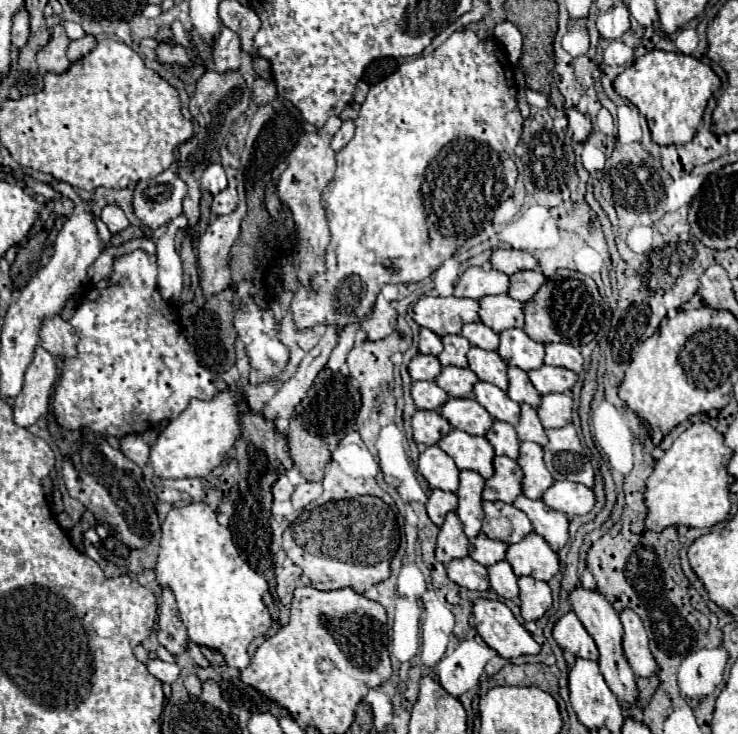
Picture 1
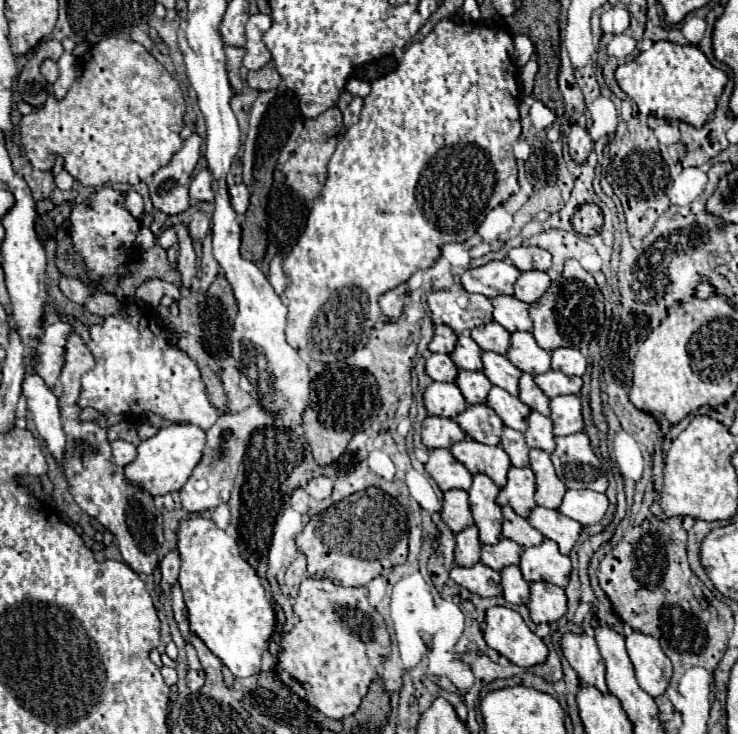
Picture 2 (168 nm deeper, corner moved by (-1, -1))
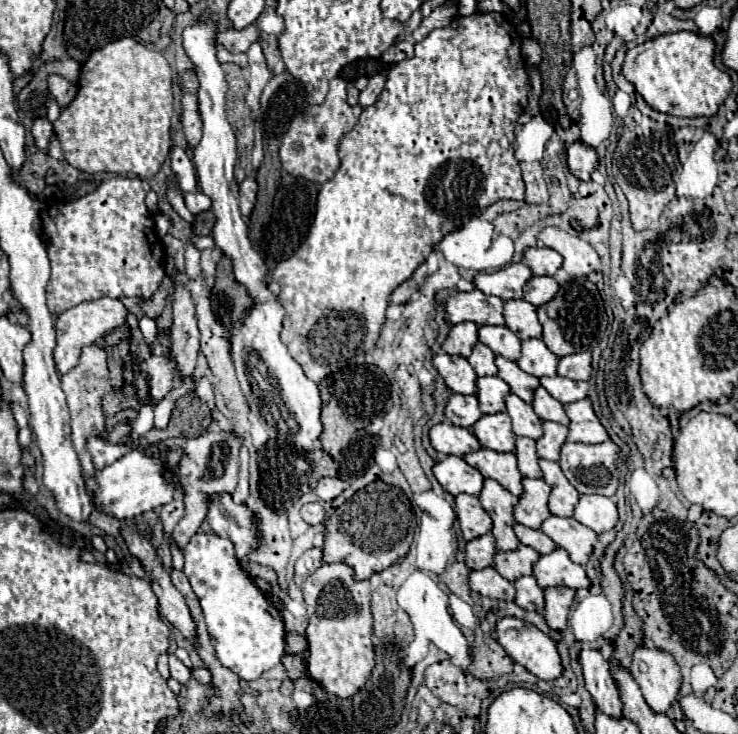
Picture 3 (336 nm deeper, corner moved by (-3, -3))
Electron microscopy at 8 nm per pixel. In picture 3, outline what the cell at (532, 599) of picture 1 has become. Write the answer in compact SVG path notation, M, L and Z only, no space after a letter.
M565 586L545 588L545 622L551 630L565 630L575 590Z

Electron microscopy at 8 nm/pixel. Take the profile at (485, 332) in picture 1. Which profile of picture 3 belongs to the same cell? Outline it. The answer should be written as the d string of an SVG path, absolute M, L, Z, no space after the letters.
M481 326L479 340L507 360L517 360L521 356L521 340L507 326Z

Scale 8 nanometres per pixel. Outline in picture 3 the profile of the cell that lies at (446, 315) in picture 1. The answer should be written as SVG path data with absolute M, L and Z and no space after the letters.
M479 290L471 292L455 292L445 298L443 308L447 312L449 324L459 322L475 322L483 324L503 324L503 300L495 296L485 296Z

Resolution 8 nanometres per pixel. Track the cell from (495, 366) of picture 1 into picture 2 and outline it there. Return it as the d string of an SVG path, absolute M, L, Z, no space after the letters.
M483 352L483 372L499 388L505 388L509 394L519 396L519 378L521 370L515 368L507 356L495 352Z

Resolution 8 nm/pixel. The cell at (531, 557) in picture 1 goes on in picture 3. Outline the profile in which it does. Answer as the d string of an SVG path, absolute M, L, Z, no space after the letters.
M555 548L551 554L543 554L533 566L533 576L541 588L567 586L577 590L589 586L583 566L571 562L563 548Z

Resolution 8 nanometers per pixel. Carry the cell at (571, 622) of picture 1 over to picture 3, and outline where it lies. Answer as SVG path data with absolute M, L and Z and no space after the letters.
M585 648L579 652L579 664L585 676L585 688L593 696L597 708L609 716L621 716L621 700L615 680L609 672L609 662L601 656L599 650Z

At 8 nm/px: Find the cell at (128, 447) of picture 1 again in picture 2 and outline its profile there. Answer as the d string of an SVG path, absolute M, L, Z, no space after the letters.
M125 440L111 442L111 462L113 464L125 466L129 464L129 460L133 460L135 454L137 454L137 448L131 442L125 442Z

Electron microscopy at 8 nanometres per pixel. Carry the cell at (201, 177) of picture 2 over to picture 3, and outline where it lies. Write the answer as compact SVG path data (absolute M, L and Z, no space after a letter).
M201 190L187 192L183 198L185 198L185 204L191 210L191 214L199 214L199 212L205 212L211 208L211 198L207 198Z

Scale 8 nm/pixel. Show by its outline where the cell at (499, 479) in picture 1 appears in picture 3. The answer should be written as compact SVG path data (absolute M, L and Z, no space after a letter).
M523 478L523 494L519 496L513 518L529 528L539 528L545 518L551 516L547 510L547 498L551 488L541 478Z

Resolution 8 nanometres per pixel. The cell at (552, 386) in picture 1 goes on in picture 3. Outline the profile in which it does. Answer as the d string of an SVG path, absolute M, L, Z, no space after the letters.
M553 376L553 378L541 378L541 386L561 404L571 404L575 400L581 400L587 396L589 384L587 382L575 382L563 376Z

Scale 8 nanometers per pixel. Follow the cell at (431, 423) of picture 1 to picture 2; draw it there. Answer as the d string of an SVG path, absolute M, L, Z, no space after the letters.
M427 416L423 422L423 444L429 450L435 448L451 448L453 444L467 438L467 434L459 428L457 422L441 416Z

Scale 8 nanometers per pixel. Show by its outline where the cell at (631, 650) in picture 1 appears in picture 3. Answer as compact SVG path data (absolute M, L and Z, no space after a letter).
M639 646L633 652L629 670L641 686L641 692L651 710L667 712L681 686L681 672L675 658L665 650Z

